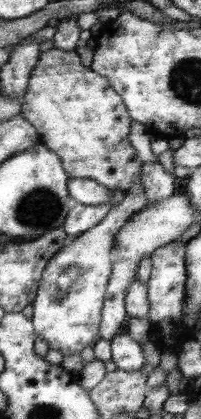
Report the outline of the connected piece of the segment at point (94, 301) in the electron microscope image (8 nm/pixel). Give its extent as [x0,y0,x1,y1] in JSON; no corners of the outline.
[30,192,146,358]

